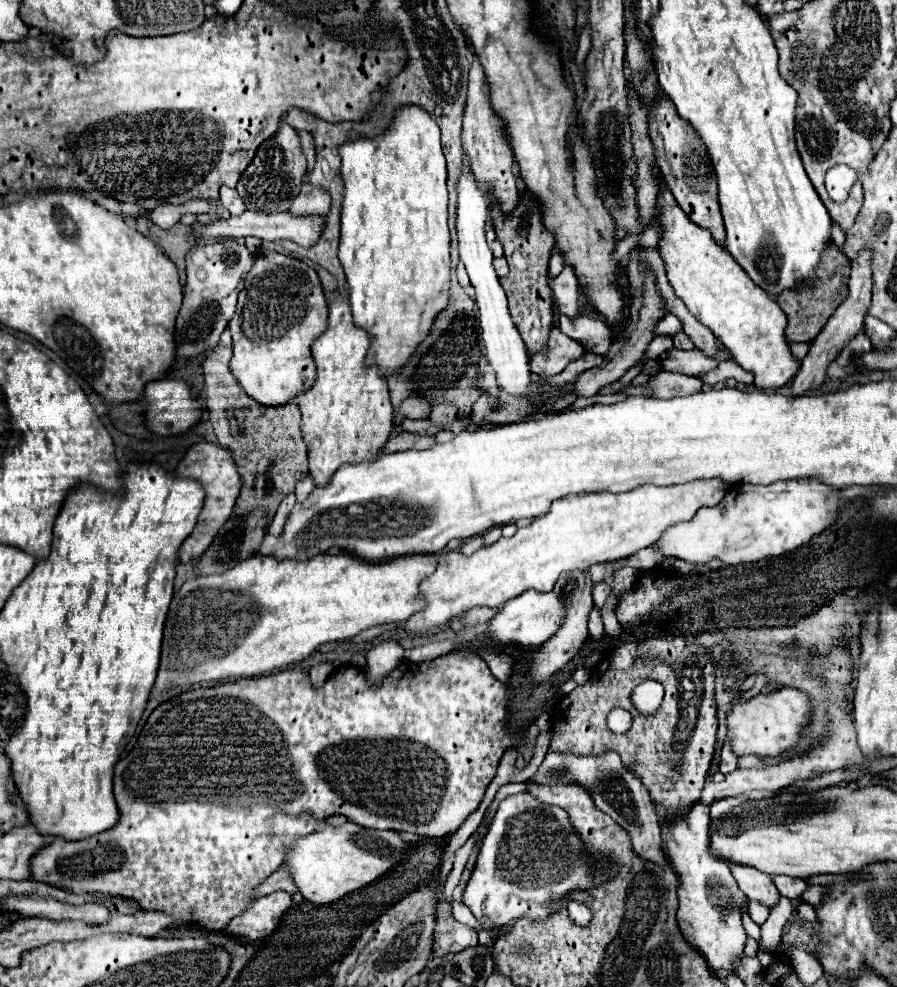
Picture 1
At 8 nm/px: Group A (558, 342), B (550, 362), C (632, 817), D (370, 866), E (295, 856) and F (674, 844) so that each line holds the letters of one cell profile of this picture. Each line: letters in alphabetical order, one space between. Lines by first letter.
A B
C
D E
F

